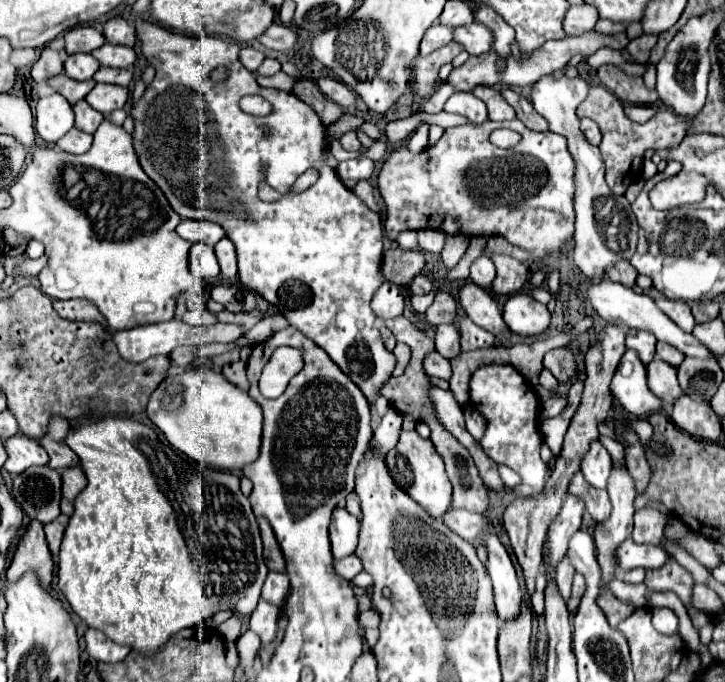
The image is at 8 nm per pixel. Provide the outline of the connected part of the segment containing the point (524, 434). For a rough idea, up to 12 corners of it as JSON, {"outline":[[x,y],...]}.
{"outline":[[512,365],[472,373],[484,453],[534,497],[548,477],[540,401]]}

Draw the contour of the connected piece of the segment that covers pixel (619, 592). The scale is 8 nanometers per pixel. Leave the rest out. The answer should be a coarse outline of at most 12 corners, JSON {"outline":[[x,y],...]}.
{"outline":[[610,581],[610,591],[636,607],[650,605],[650,591],[644,583],[630,585]]}

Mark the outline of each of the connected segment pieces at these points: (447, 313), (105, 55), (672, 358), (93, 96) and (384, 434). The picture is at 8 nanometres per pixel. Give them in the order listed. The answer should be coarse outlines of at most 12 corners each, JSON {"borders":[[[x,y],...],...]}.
{"borders":[[[438,291],[426,311],[430,325],[456,321],[456,299]],[[102,45],[92,55],[104,67],[132,67],[130,47]],[[662,343],[656,345],[656,355],[672,367],[684,361],[678,349]],[[98,83],[86,101],[104,115],[122,109],[128,89]],[[390,409],[372,443],[386,455],[398,441],[402,415]]]}

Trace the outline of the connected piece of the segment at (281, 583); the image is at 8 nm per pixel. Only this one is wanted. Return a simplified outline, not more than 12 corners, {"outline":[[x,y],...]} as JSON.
{"outline":[[268,573],[262,599],[282,607],[290,591],[286,573]]}

